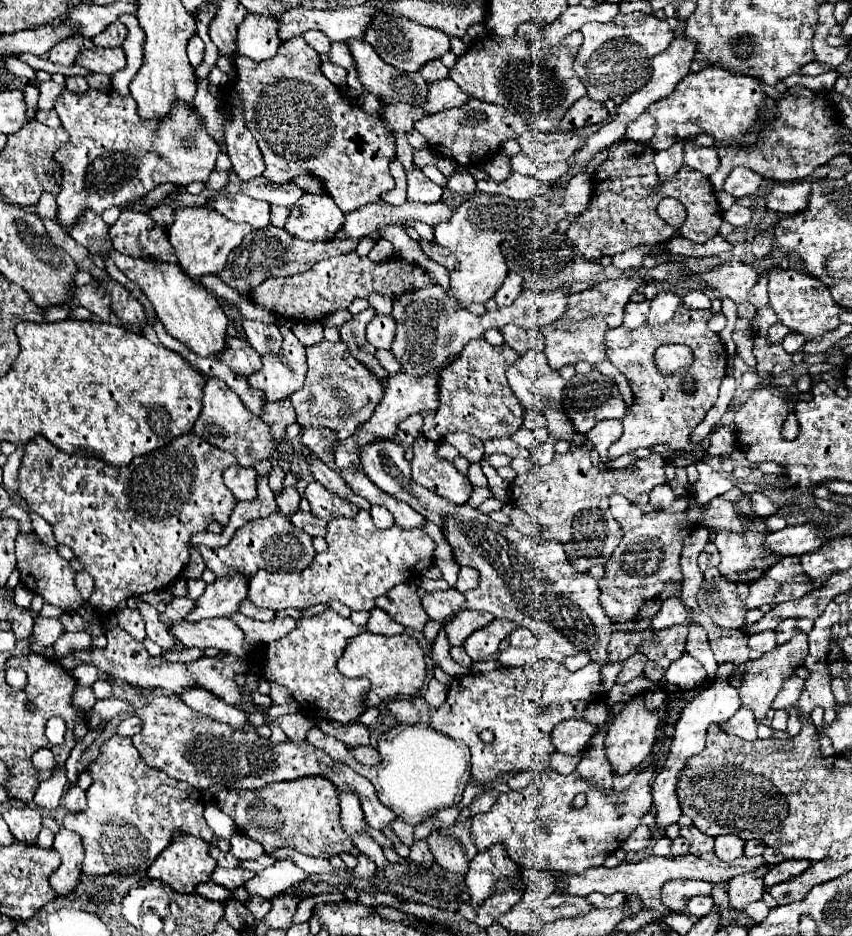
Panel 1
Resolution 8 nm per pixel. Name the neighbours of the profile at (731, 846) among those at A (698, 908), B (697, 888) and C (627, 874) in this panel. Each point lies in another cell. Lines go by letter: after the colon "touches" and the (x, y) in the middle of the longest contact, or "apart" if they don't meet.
A: apart
B: apart
C: touches (731, 860)

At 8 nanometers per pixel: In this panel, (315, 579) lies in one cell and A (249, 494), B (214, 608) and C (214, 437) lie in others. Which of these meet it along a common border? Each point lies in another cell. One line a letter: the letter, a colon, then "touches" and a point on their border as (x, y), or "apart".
A: apart
B: touches (247, 590)
C: apart

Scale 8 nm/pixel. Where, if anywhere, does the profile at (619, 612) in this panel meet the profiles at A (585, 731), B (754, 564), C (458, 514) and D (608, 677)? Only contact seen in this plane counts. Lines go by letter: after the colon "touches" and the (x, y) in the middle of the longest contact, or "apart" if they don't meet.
A: apart
B: touches (733, 531)
C: touches (600, 603)
D: apart

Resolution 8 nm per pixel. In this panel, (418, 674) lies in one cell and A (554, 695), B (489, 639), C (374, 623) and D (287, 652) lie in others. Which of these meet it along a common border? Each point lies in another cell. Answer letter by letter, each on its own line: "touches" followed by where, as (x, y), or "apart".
A: touches (403, 697)
B: apart
C: touches (385, 635)
D: touches (353, 678)

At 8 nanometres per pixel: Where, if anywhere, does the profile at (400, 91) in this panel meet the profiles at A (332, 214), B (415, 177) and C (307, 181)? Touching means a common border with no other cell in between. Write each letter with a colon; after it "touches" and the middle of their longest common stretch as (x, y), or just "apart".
A: apart
B: apart
C: apart

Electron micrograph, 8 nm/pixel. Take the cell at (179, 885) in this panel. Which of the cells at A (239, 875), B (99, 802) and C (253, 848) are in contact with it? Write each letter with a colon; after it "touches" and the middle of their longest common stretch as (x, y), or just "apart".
A: touches (211, 872)
B: touches (171, 840)
C: apart

